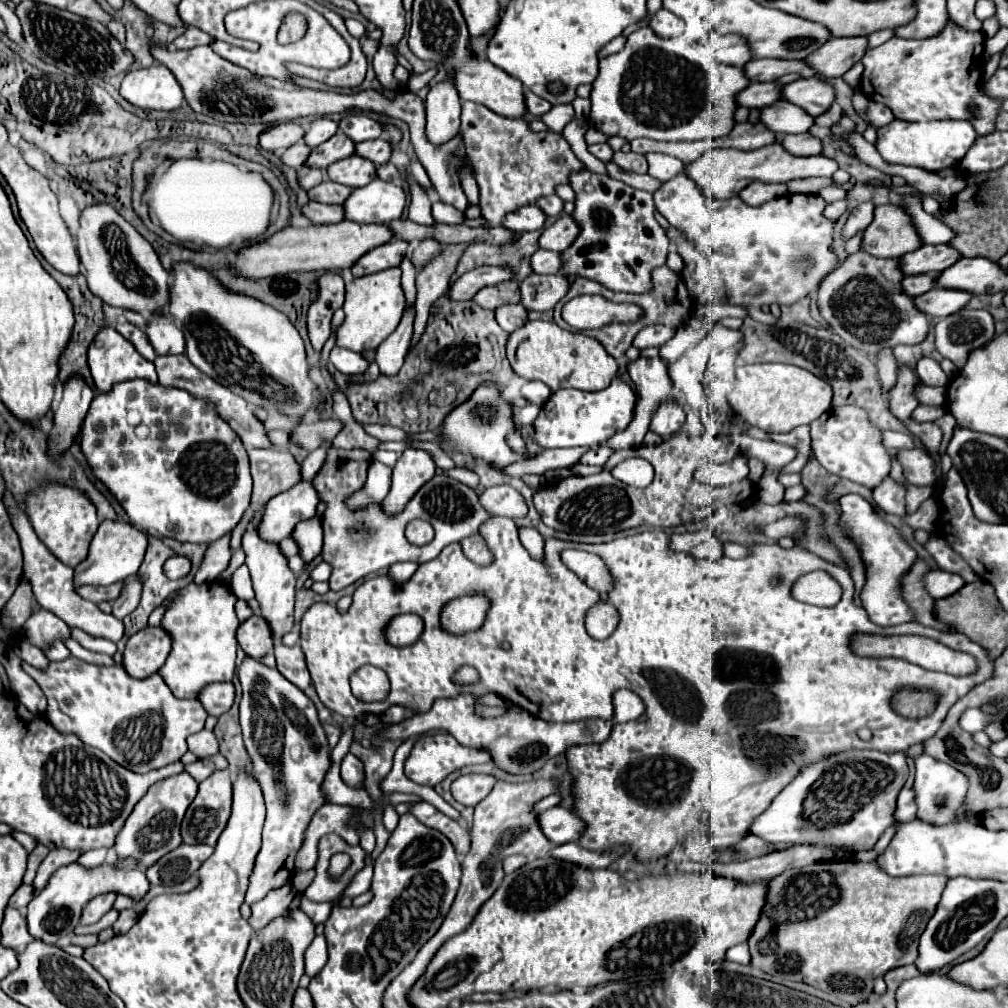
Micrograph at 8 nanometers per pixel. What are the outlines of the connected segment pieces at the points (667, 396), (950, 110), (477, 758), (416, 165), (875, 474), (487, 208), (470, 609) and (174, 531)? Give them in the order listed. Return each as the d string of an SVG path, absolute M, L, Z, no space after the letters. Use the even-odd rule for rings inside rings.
M639 357L637 361L633 361L629 365L629 377L637 387L637 403L635 403L635 411L633 411L633 419L627 425L627 429L615 433L611 439L607 439L605 443L601 443L599 447L611 447L611 449L631 449L631 447L639 447L643 443L645 433L649 431L649 423L653 419L653 415L659 411L661 405L665 403L677 403L685 409L685 413L689 413L689 405L685 401L685 397L681 395L681 391L673 385L671 377L667 375L667 367L663 365L663 361L659 357L653 359L643 359Z
M953 19L947 21L945 29L931 37L931 39L901 39L891 37L887 43L867 51L863 55L863 77L861 77L861 91L867 95L867 99L887 105L895 117L907 119L907 121L927 121L927 119L969 119L971 125L979 135L987 135L995 131L995 115L1001 109L1001 101L987 99L983 91L977 87L983 71L983 45L985 35L981 31L969 31L961 25L957 25ZM973 101L979 107L979 117L971 119L965 111L965 105Z
M437 733L437 735L421 735L419 741L415 743L409 759L405 761L405 775L411 777L419 785L435 787L441 783L447 775L453 771L459 771L461 767L473 765L473 763L489 763L491 757L485 755L485 751L475 751L469 747L463 747L453 735L449 733Z
M411 157L411 175L413 175L425 189L429 189L429 191L433 189L433 187L431 187L431 181L429 181L423 165L417 161L417 157Z
M833 407L833 409L825 411L819 419L815 419L815 423L811 423L811 439L813 439L813 455L817 457L817 461L829 473L839 475L841 479L849 479L853 483L875 489L891 473L891 455L881 445L881 431L869 423L867 413L859 407Z
M461 101L461 141L475 169L485 229L501 225L503 215L535 203L537 197L555 193L555 185L567 183L571 171L585 167L561 135L551 131L533 133L523 119L503 117L473 101Z
M461 597L451 601L451 605L445 605L445 611L441 615L441 623L451 633L467 633L477 629L487 611L489 603L483 597Z
M143 379L117 383L107 395L99 393L85 417L81 449L99 481L119 499L129 519L163 537L189 543L213 543L241 521L251 499L247 451L237 433L217 415L213 405L193 399L183 389L151 385Z

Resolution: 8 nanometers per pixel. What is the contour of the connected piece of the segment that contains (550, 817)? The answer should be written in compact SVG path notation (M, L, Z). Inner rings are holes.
M561 805L543 811L539 815L539 827L545 833L545 837L555 845L577 841L583 833L583 821Z

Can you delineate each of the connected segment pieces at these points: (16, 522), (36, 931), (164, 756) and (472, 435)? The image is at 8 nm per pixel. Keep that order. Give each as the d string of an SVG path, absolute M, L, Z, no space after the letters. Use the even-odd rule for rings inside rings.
M3 491L3 505L7 507L7 513L11 515L11 523L19 535L21 541L21 549L23 549L23 557L25 557L25 577L31 581L33 585L33 595L39 607L55 613L59 619L63 619L67 625L71 627L79 627L95 637L105 637L113 643L117 643L123 637L123 621L115 619L111 613L103 613L95 603L81 599L75 591L73 591L73 569L67 567L65 563L61 563L59 559L55 559L55 555L43 547L43 543L37 539L27 515L21 511L21 507L17 505L15 497L11 495L11 491Z
M69 863L67 867L61 867L49 879L47 887L31 899L31 903L27 907L29 933L43 943L55 945L63 935L69 935L77 927L83 905L89 899L93 899L95 895L101 895L107 891L115 891L119 895L129 895L135 901L139 901L149 891L149 881L141 869L123 871L123 869L115 869L107 863L103 863L101 867L95 867L95 869L85 869L77 863Z
M67 657L45 669L23 663L23 669L43 687L49 701L47 719L63 733L75 733L117 763L137 773L179 761L187 751L187 735L203 729L207 713L197 699L177 699L159 673L147 679L129 677L121 666L100 666Z
M491 381L481 383L465 403L457 405L455 409L451 409L447 413L447 417L443 419L443 423L439 427L437 445L447 453L453 451L453 453L471 455L475 459L483 459L485 463L489 463L495 469L503 469L515 461L533 459L543 451L535 439L535 427L533 425L519 425L515 421L513 413L515 413L513 405L507 399L503 399L499 387L495 387L495 383L491 383ZM511 433L519 433L523 437L523 441L525 441L523 453L517 453L509 447L507 437Z

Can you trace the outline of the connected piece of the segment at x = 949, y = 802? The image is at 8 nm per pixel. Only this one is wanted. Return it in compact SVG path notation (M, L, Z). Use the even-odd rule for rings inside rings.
M921 753L917 759L915 759L915 767L917 767L917 773L915 773L915 793L917 793L917 817L923 819L923 821L929 821L929 823L947 823L953 819L953 813L955 809L959 807L965 807L963 805L963 799L965 799L965 791L967 791L967 777L957 771L955 767L943 763L943 761L937 761L935 757L927 755L927 753Z

